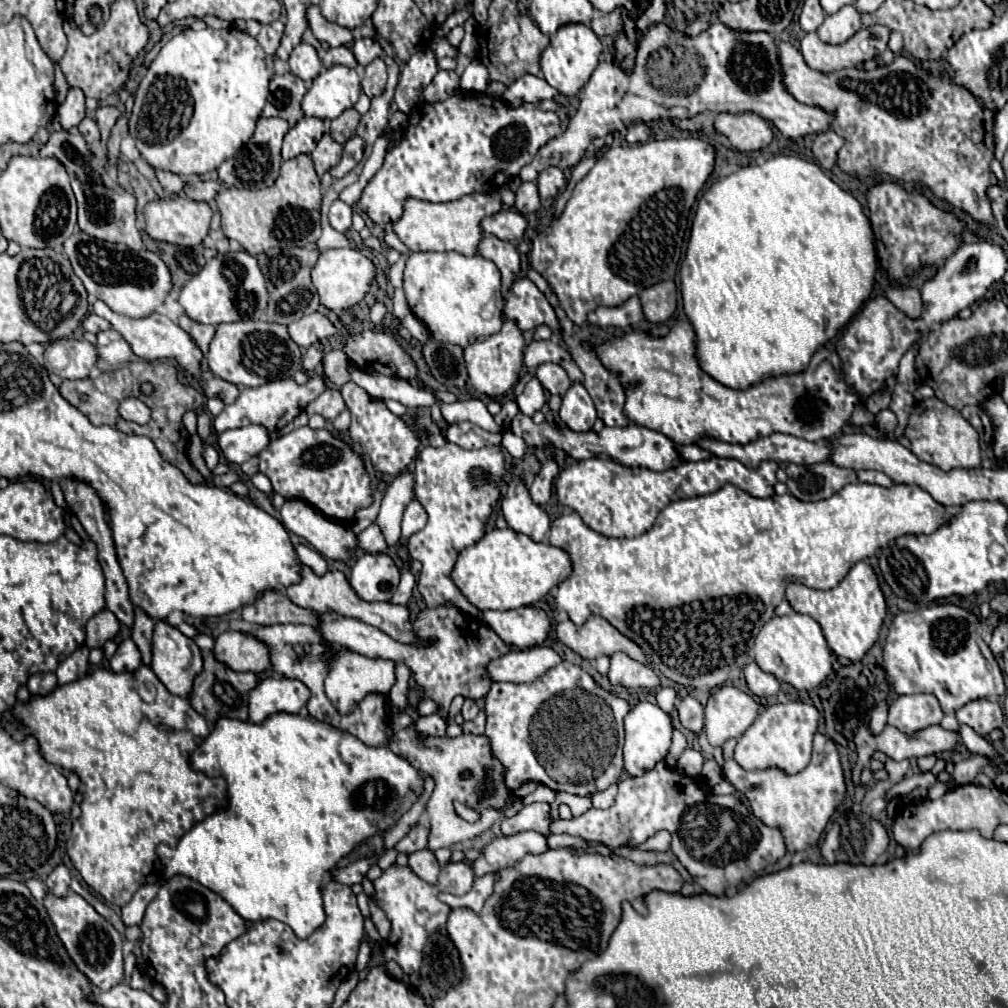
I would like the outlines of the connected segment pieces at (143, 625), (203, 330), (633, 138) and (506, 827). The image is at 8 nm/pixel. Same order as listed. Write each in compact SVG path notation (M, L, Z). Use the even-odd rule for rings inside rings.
M134 608L134 626L132 626L132 640L138 644L142 652L144 664L150 664L150 650L152 650L152 628L154 620L142 612L142 608Z
M182 314L182 316L180 316L180 328L186 330L186 332L192 336L192 340L200 346L200 350L202 350L204 354L208 352L208 344L210 344L210 340L212 340L214 332L216 332L214 326L210 326L210 324L198 324L196 320L190 320L186 314Z
M636 124L636 126L630 128L630 132L628 132L626 138L628 138L628 142L644 142L648 136L650 136L648 126L646 124Z
M534 802L524 806L516 816L504 818L500 826L502 826L502 834L512 836L526 830L548 834L548 824L550 824L550 804Z

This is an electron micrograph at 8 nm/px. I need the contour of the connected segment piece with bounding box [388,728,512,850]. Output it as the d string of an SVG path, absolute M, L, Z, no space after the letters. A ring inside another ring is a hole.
M404 728L394 732L394 736L388 742L388 748L408 760L414 768L418 768L422 774L428 774L434 778L435 786L428 800L428 816L430 816L430 838L428 848L436 850L442 846L450 846L462 840L472 840L478 834L490 830L490 826L504 816L504 808L512 796L512 790L506 788L504 776L502 776L502 764L494 760L494 752L490 752L490 740L486 736L474 736L474 734L462 734L458 738L426 738L422 740L414 728ZM468 772L470 776L464 778L462 774ZM454 800L466 804L468 808L474 808L480 818L476 822L462 820L454 810Z

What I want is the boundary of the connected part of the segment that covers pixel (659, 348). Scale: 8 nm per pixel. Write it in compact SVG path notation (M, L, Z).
M676 320L670 334L664 338L652 338L646 332L630 332L608 340L606 344L598 346L596 352L602 364L620 376L622 384L628 386L632 382L638 382L638 386L630 388L626 394L626 416L634 424L662 432L676 444L696 444L702 436L710 436L730 444L748 444L774 432L792 434L808 442L824 442L842 434L844 424L852 416L854 408L860 404L860 396L852 392L850 386L844 382L838 354L826 348L816 350L810 366L802 374L768 378L748 390L732 390L716 382L700 368L696 358L696 332L688 320Z

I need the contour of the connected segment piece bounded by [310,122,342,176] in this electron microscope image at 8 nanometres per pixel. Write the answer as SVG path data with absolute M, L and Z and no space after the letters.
M326 122L326 132L324 132L322 140L318 142L318 146L314 148L314 152L310 154L314 168L316 168L316 174L322 176L332 166L336 166L340 162L340 156L342 156L342 146L330 136L330 128L328 128L328 122Z

